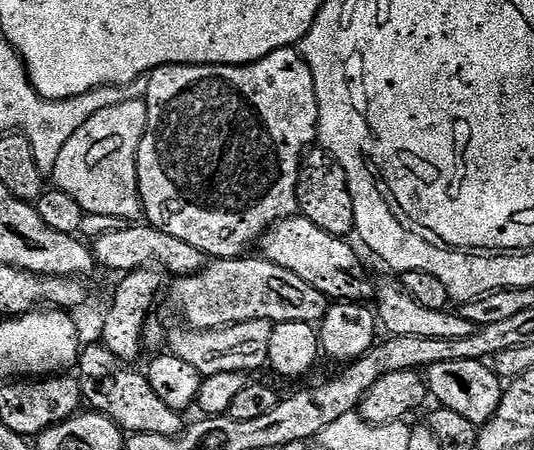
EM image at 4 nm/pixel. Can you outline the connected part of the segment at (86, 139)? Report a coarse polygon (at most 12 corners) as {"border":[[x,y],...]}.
{"border":[[144,100],[99,110],[51,173],[90,217],[142,219]]}

